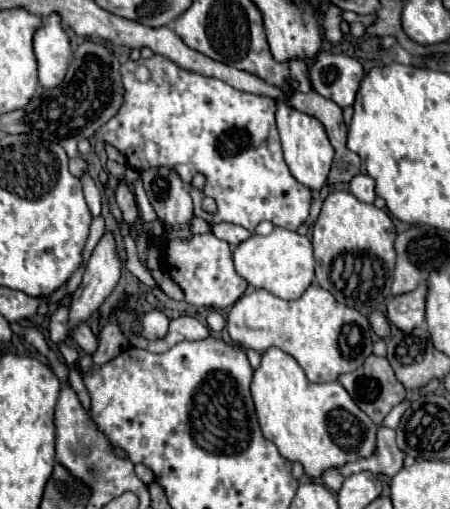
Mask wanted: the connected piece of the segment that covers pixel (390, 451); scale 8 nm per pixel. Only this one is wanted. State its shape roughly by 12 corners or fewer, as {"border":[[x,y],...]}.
{"border":[[380,428],[378,454],[348,462],[344,476],[370,470],[392,478],[402,468],[404,454],[396,446],[396,432]]}

